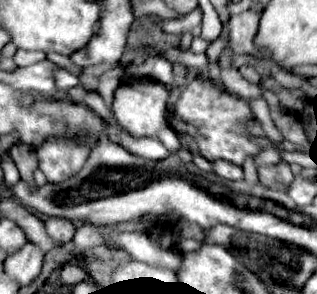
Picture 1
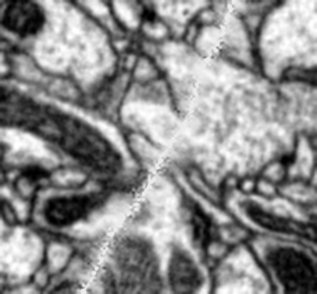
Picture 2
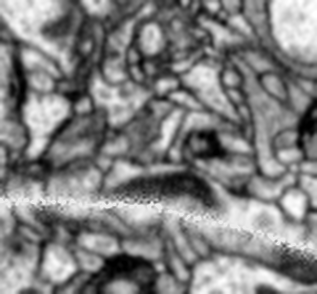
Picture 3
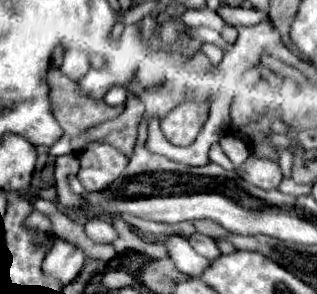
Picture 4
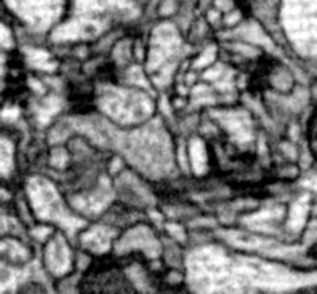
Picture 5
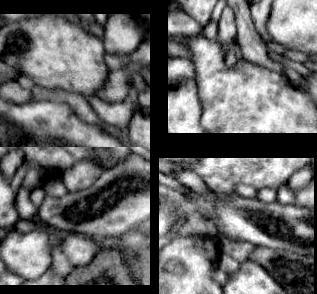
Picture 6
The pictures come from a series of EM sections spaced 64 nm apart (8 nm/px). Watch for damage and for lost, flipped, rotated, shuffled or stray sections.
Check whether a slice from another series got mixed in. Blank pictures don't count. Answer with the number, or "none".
none

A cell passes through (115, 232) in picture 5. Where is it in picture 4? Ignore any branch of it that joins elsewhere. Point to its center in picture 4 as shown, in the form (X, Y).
(101, 231)

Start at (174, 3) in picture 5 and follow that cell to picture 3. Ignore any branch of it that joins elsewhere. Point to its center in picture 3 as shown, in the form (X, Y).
(115, 68)

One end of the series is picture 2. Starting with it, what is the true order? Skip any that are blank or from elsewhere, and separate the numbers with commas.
2, 6, 1, 4, 3, 5

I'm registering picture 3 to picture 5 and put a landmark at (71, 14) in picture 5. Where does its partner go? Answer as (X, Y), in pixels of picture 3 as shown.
(61, 11)

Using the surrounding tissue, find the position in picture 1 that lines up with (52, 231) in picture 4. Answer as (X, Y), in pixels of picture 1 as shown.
(19, 225)

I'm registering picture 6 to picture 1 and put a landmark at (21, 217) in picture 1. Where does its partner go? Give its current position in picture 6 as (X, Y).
(44, 233)

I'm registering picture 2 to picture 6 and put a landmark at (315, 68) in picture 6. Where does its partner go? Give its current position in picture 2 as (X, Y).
(301, 79)

